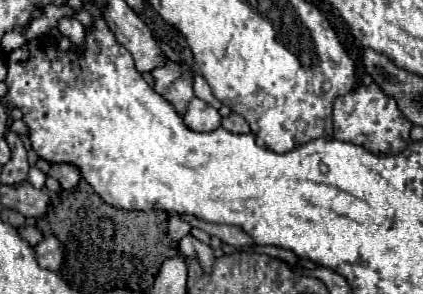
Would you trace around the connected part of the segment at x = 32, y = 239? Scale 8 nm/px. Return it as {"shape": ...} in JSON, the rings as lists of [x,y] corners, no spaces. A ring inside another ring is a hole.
{"shape":[[[33,225],[21,227],[21,229],[19,229],[19,235],[21,235],[29,245],[37,245],[37,243],[43,239],[43,233],[41,233],[37,227],[33,227]]]}

